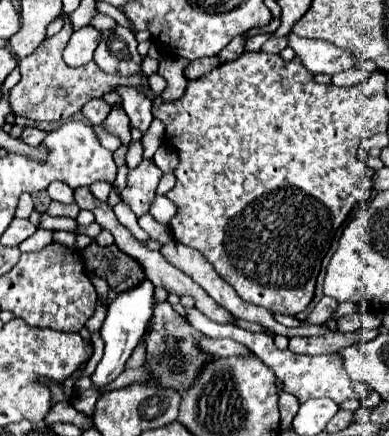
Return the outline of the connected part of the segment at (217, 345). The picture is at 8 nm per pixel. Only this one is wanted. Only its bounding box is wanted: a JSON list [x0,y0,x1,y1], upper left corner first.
[197,338,249,356]

